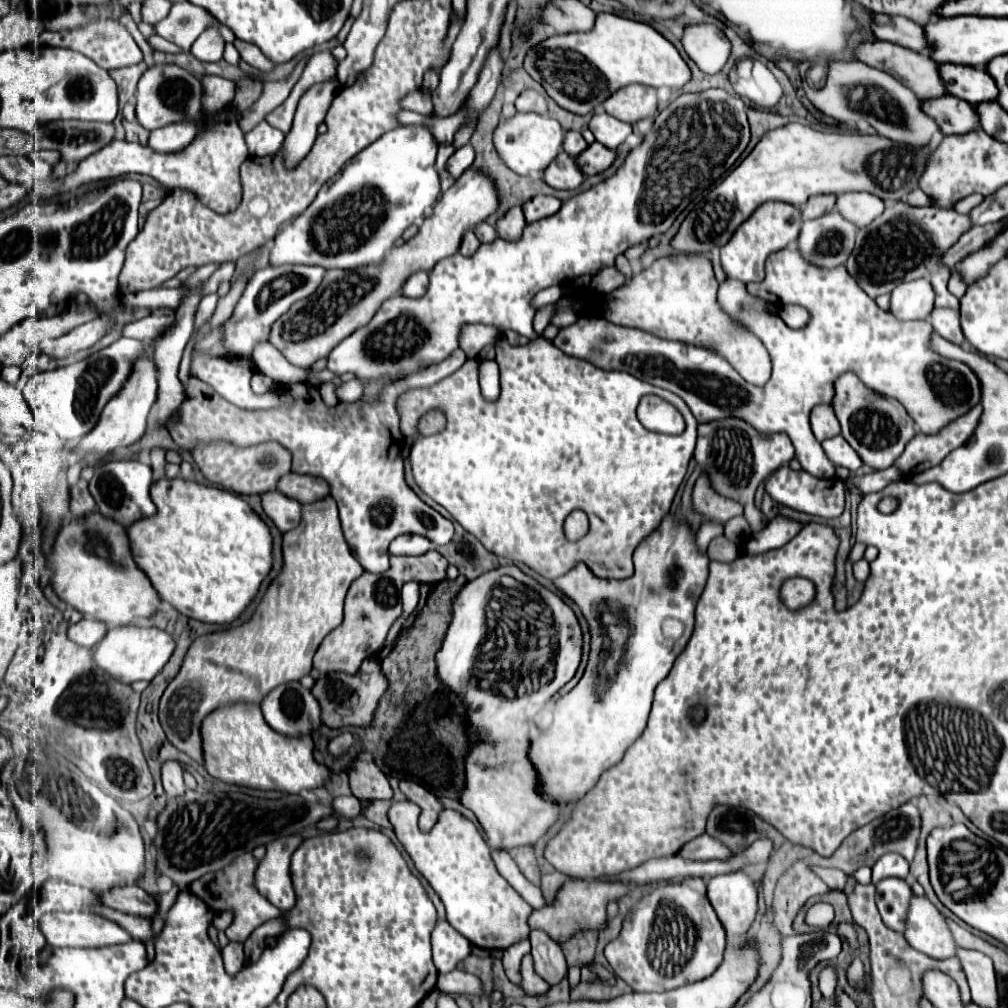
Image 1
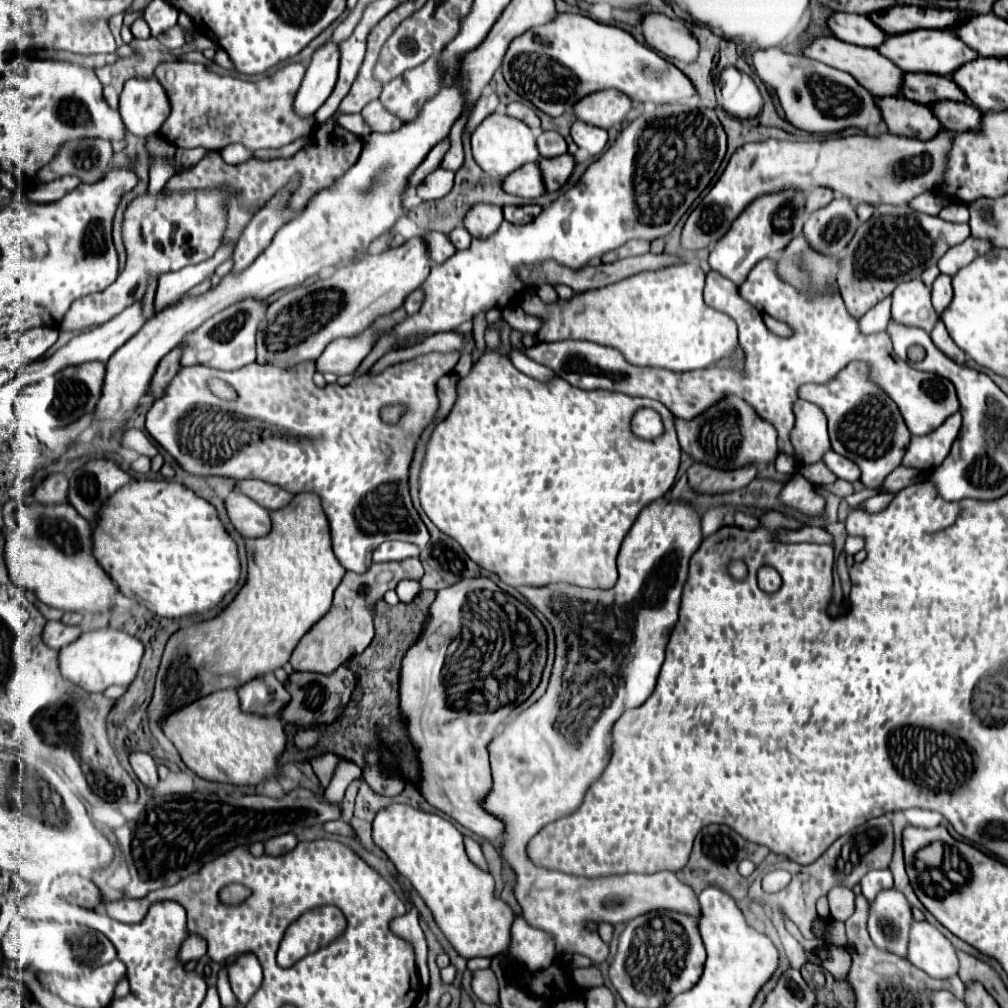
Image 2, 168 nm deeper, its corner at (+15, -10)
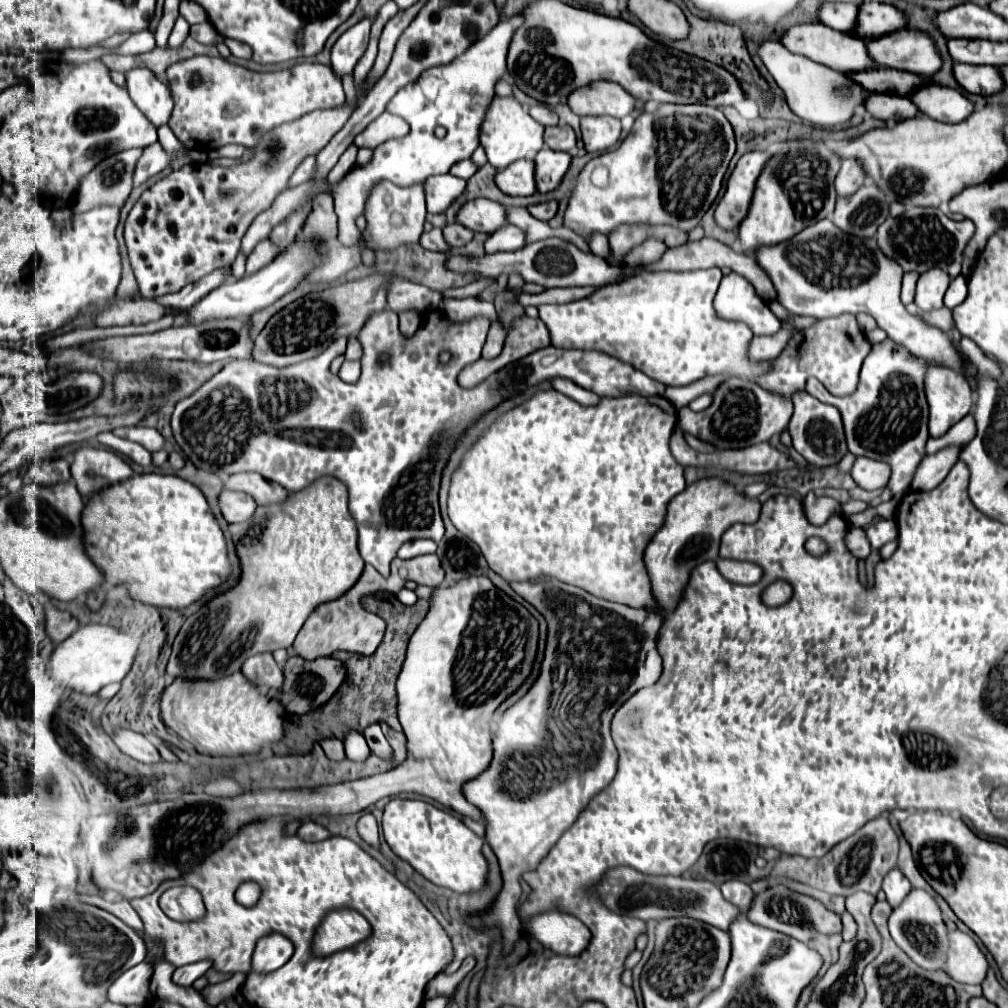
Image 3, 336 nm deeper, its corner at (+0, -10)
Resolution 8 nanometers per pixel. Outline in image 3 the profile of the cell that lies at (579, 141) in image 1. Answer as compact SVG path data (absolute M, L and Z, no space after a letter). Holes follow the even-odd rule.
M552 126L544 130L544 144L552 150L570 152L576 146L576 134L570 126Z

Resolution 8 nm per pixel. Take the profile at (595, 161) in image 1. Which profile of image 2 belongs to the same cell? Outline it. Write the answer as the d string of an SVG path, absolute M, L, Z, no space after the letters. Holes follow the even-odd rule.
M567 152L553 160L541 160L541 172L545 174L545 188L547 192L557 192L561 186L567 184L575 170L575 158Z

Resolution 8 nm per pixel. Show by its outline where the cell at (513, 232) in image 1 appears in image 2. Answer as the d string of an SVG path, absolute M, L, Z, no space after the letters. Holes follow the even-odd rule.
M477 204L465 216L465 228L473 238L485 240L493 236L503 222L503 210L491 204Z

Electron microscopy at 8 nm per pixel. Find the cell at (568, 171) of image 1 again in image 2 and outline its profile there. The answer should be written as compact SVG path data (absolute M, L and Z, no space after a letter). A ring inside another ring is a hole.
M535 162L525 164L525 168L519 168L517 172L513 172L513 176L507 176L503 180L503 190L513 196L521 196L521 198L543 196L545 182L543 182L543 174L541 174L539 166Z

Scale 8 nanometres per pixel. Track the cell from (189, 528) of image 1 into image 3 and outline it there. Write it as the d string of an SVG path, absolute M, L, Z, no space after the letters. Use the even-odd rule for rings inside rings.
M138 474L86 500L80 516L84 528L84 550L104 576L102 590L124 586L130 598L158 608L186 608L200 600L208 588L222 584L230 574L226 556L226 540L218 522L212 518L204 494L190 482L166 474Z

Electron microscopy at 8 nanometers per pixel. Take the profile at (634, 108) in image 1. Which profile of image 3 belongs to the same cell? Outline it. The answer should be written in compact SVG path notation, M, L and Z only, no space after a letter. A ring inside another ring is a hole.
M598 80L588 86L576 88L568 96L568 106L578 116L614 116L622 118L634 112L634 96L630 96L620 84Z

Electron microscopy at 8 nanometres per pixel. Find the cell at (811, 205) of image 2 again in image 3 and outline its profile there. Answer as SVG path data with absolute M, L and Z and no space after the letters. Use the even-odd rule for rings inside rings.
M850 158L850 160L844 160L842 162L842 168L836 176L836 192L838 196L850 196L854 194L862 184L866 182L866 172L864 168L860 166L858 160Z

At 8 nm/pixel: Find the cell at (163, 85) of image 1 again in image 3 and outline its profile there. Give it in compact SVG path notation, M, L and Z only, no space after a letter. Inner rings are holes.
M146 66L132 68L126 72L126 90L134 104L146 114L154 126L168 122L172 114L172 96L164 82L160 82Z

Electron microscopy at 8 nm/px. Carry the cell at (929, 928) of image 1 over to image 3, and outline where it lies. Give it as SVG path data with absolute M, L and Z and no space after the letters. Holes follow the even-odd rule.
M950 932L950 950L946 960L946 972L962 984L982 984L990 968L974 938L964 932Z

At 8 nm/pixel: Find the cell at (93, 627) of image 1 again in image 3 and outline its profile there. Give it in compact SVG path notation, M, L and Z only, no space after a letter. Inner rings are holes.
M54 606L46 608L46 632L48 632L48 636L50 636L50 640L54 644L60 644L76 628L78 628L78 620L72 614L62 612L62 610L54 608Z

